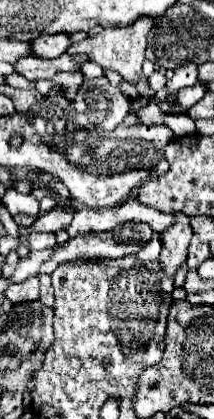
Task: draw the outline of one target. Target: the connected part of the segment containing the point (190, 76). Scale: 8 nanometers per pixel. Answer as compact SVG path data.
M185 63L179 69L175 69L173 73L175 75L166 83L166 88L173 94L197 81L197 65L195 63Z

